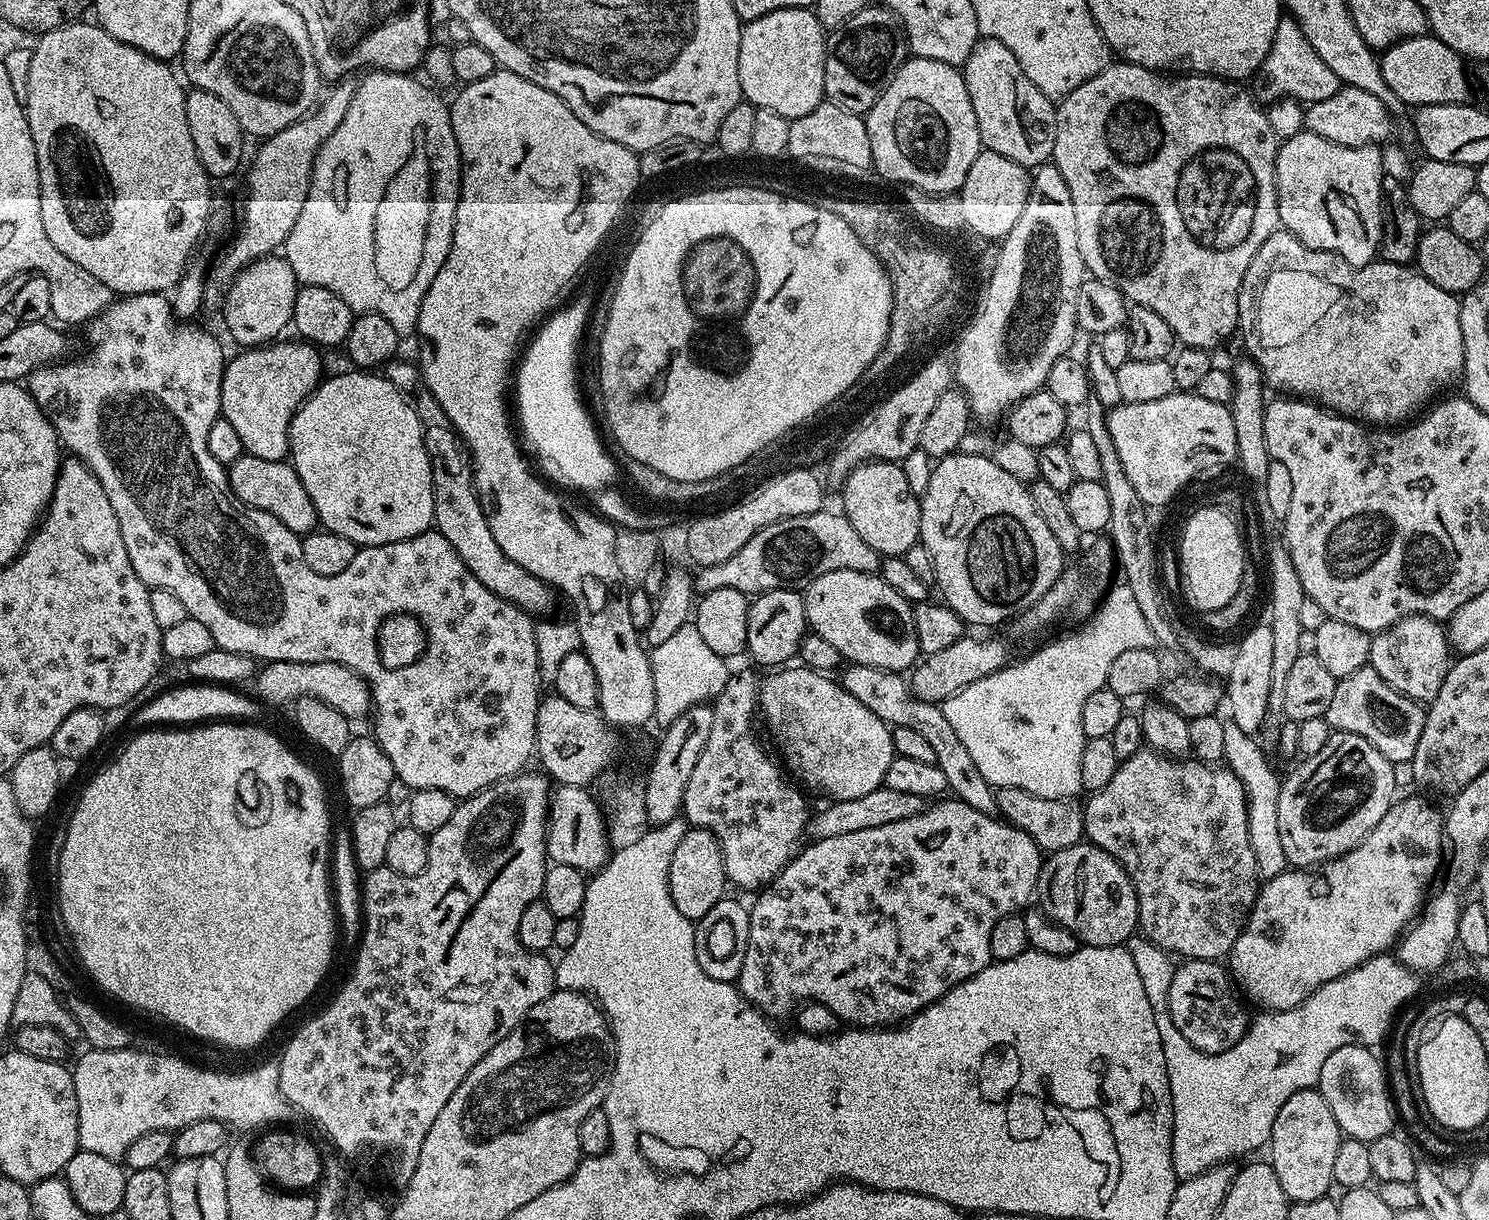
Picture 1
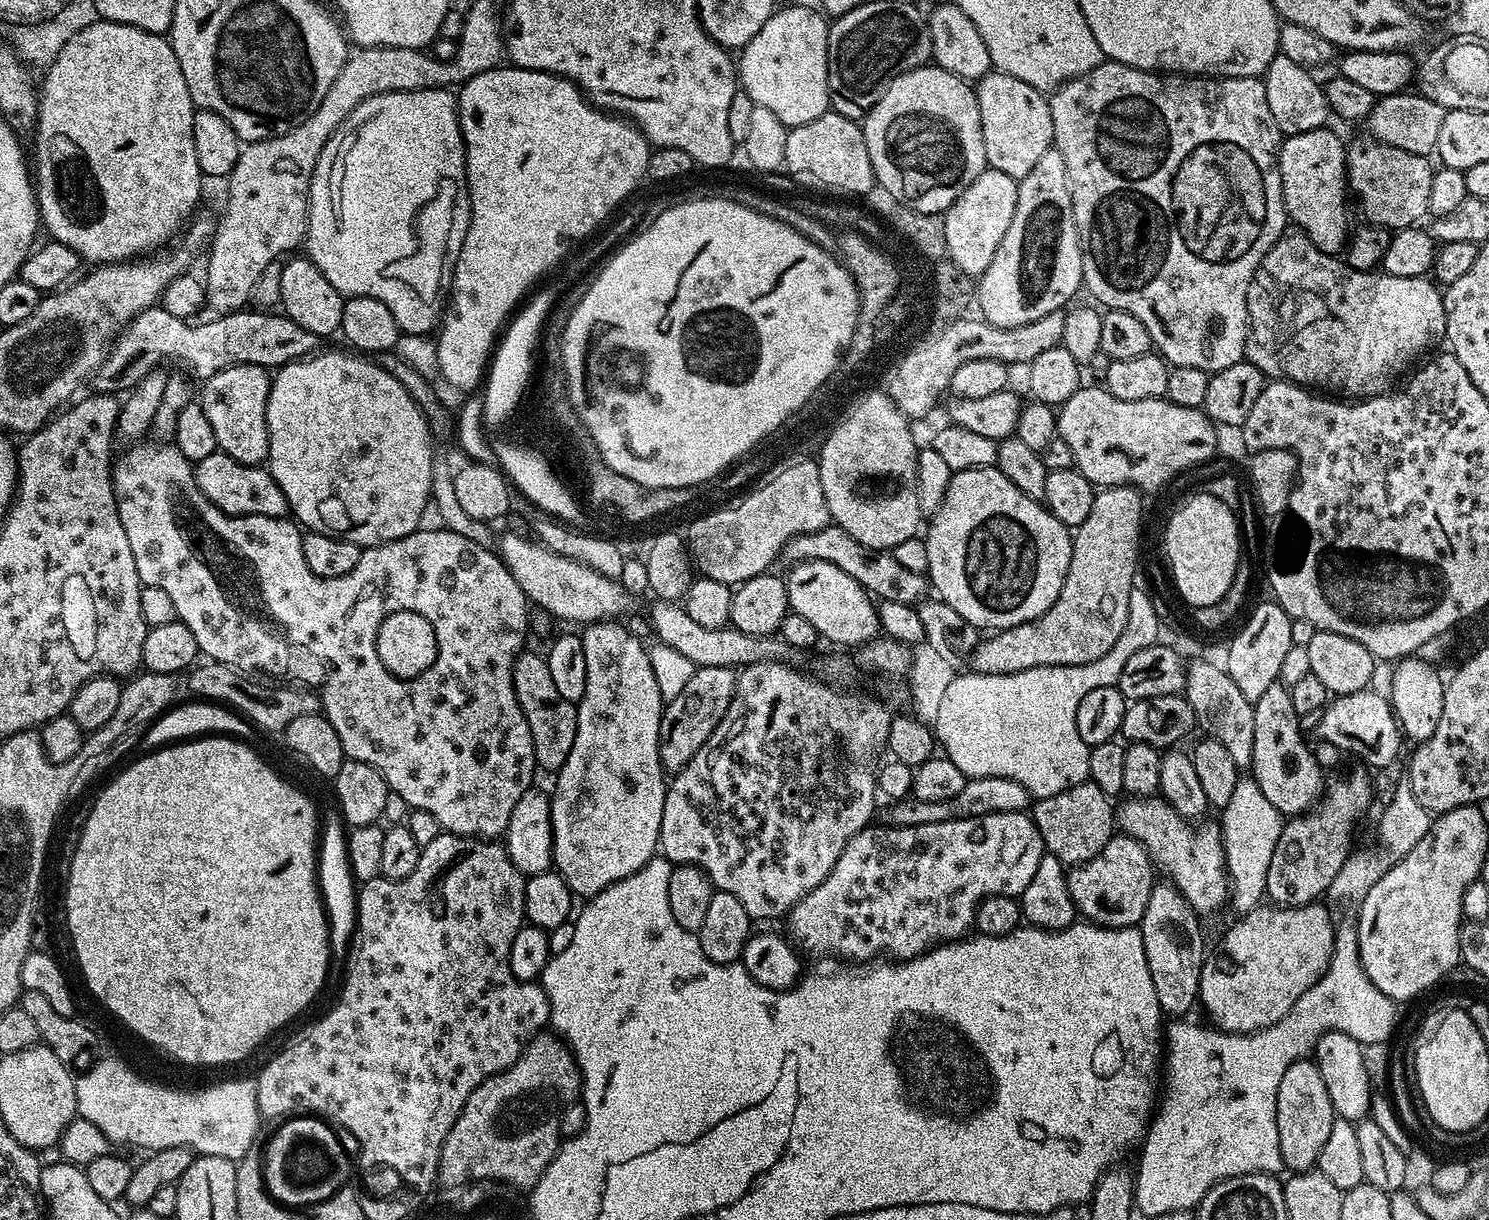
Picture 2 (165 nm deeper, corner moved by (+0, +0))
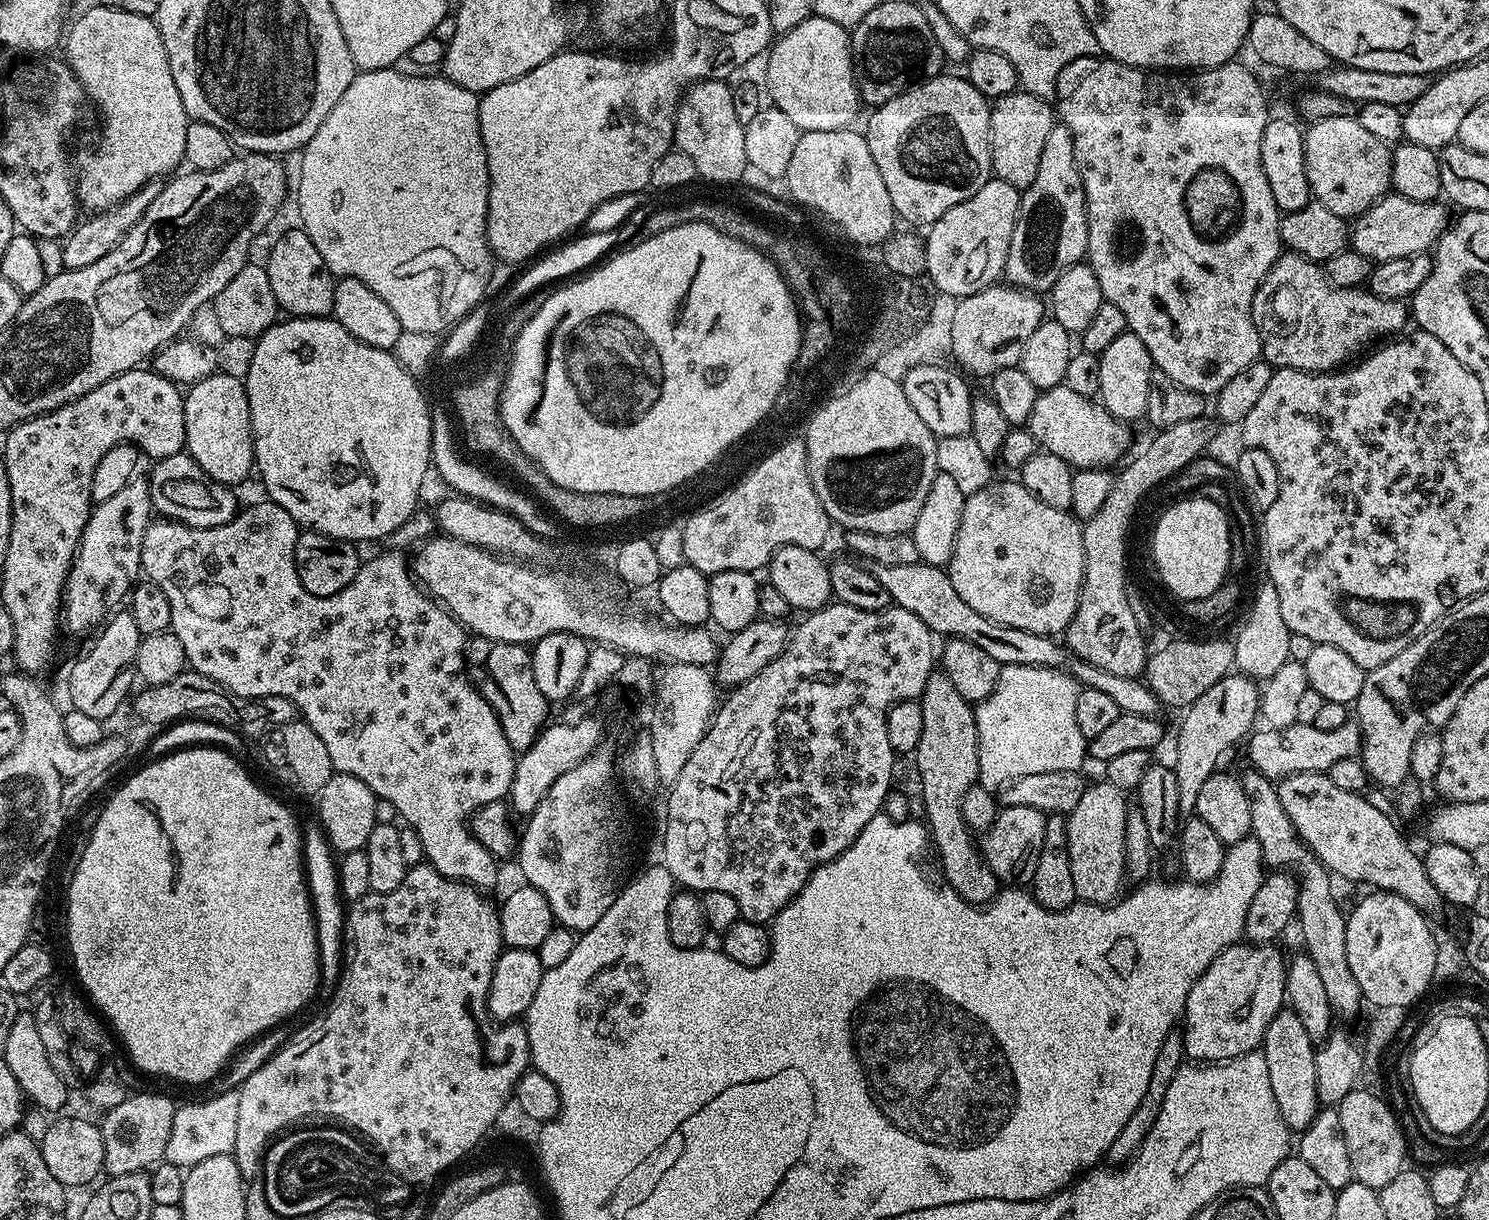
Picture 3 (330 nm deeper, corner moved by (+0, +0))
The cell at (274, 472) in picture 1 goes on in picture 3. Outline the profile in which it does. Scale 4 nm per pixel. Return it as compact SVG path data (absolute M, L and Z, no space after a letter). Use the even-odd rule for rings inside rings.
M187 451L162 458L151 465L152 473L146 476L148 489L152 495L153 509L161 517L176 520L179 524L189 524L191 528L213 528L229 524L236 515L236 496L231 487L206 474L198 462Z

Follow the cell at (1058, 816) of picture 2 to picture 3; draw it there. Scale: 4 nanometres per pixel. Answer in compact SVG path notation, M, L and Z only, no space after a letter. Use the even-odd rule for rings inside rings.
M1107 782L1089 783L1078 806L1067 813L1070 875L1074 878L1077 897L1085 904L1111 905L1121 895L1120 887L1126 884L1126 808L1125 793L1119 788Z

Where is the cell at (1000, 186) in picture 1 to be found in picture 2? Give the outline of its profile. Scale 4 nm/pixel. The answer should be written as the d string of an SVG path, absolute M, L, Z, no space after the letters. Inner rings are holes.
M987 167L943 213L947 259L957 273L968 278L983 276L1006 230L1010 230L1010 218L1014 218L1014 210L1018 206L1019 189L1018 181L1010 178L1010 174L1002 174L1002 170Z

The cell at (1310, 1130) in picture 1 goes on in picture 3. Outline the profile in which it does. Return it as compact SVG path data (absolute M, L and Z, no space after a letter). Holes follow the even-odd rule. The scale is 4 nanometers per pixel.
M1281 1010L1264 1035L1262 1051L1270 1074L1270 1090L1274 1090L1274 1102L1278 1102L1278 1110L1282 1110L1282 1118L1289 1130L1308 1128L1322 1107L1318 1094L1316 1049L1310 1034L1306 1034L1306 1026L1302 1026L1298 1014L1291 1010Z

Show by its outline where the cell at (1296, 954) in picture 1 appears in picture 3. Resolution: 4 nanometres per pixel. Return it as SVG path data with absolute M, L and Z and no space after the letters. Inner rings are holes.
M1237 942L1222 950L1218 958L1214 958L1214 962L1206 966L1206 970L1194 982L1186 998L1182 1017L1184 1055L1189 1061L1227 1062L1245 1056L1248 1052L1255 1052L1263 1045L1270 1022L1285 1007L1288 991L1286 956L1283 956L1276 947L1275 943Z

